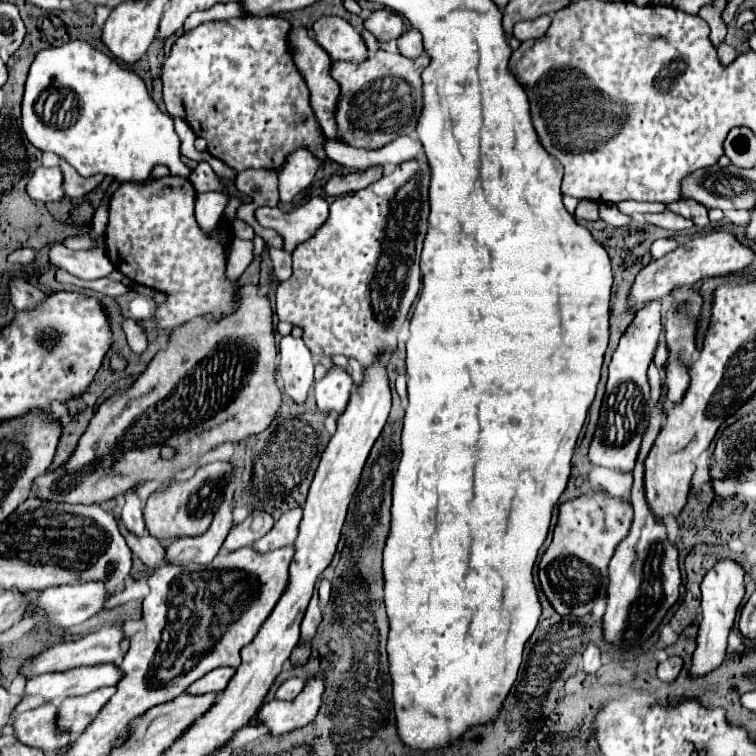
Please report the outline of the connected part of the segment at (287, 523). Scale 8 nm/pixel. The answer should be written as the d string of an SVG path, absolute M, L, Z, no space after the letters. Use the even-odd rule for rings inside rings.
M300 507L286 511L274 523L274 527L262 539L258 539L252 547L258 549L258 551L272 551L272 549L278 549L278 547L284 547L284 545L294 545L296 535L298 535L298 527L300 527L300 519L302 519Z

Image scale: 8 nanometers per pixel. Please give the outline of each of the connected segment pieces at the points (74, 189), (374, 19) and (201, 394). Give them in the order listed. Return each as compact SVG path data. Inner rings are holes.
M60 159L60 171L64 175L64 193L72 199L82 199L86 197L102 179L104 175L92 175L92 177L82 177L76 173L72 165L68 165L64 159Z
M380 9L374 11L366 21L364 27L378 39L378 43L386 43L390 39L398 39L404 33L404 21L398 13Z
M244 285L238 293L240 297L234 313L218 321L212 315L202 315L174 329L168 347L156 353L148 369L128 389L114 391L98 407L66 463L34 479L34 497L72 505L106 503L144 481L170 481L174 471L198 461L220 443L240 441L264 431L280 405L280 389L276 387L274 375L262 373L262 367L270 367L270 363L276 361L272 309L270 301L258 293L258 287ZM164 445L180 449L180 457L176 457L176 461L160 461L160 447Z

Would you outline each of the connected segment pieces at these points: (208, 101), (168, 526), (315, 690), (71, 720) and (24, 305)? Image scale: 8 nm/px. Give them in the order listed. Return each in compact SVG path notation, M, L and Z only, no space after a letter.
M236 17L204 23L184 33L162 65L164 105L168 115L184 119L198 137L206 139L208 153L238 173L248 167L278 169L284 165L286 155L300 147L310 149L320 163L326 161L320 139L322 129L308 105L308 87L288 53L288 29L290 23L282 17Z
M208 463L202 465L194 477L186 481L168 483L162 491L148 497L144 507L146 529L156 539L178 539L178 537L198 537L204 535L212 523L212 515L224 497L226 479L230 473L228 463Z
M320 677L310 679L306 681L304 693L300 693L294 701L272 699L264 703L256 715L256 723L264 725L270 735L282 735L300 729L316 717L320 709L322 691L324 691L322 679Z
M104 687L82 697L66 697L58 707L58 717L56 717L58 731L80 735L92 721L92 717L100 711L100 707L112 697L114 691L116 687Z
M16 275L8 283L8 295L10 295L10 303L18 311L20 309L30 309L32 305L36 305L38 301L44 299L44 291L40 291L38 287L34 287L24 277L16 277Z

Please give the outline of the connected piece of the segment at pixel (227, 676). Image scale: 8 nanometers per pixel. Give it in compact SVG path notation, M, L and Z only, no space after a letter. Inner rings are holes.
M216 667L216 669L212 669L210 673L206 673L204 677L200 677L198 681L194 681L194 683L188 687L188 693L190 693L190 695L222 693L234 673L236 673L236 669L232 669L232 667Z

